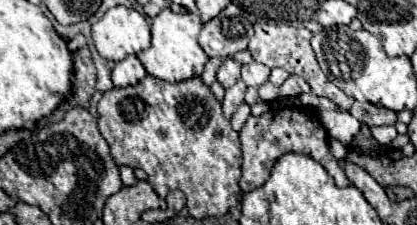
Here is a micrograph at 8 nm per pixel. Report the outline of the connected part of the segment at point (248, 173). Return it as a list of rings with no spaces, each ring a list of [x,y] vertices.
[[[274,107],[266,113],[262,113],[260,117],[248,117],[244,129],[240,131],[240,143],[242,143],[242,177],[240,177],[240,189],[244,193],[264,185],[270,177],[270,171],[274,167],[274,163],[284,155],[284,153],[302,153],[312,157],[314,161],[318,161],[336,181],[338,187],[348,187],[350,181],[344,175],[344,171],[340,169],[338,161],[334,161],[334,157],[328,151],[328,133],[326,129],[320,125],[320,121],[316,119],[316,115],[306,115],[300,113],[292,107]]]

